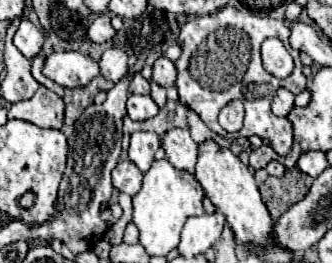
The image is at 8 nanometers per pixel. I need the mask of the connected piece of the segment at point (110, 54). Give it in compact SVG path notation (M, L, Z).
M117 46L107 48L99 60L99 66L103 78L111 82L119 82L127 74L127 54Z

